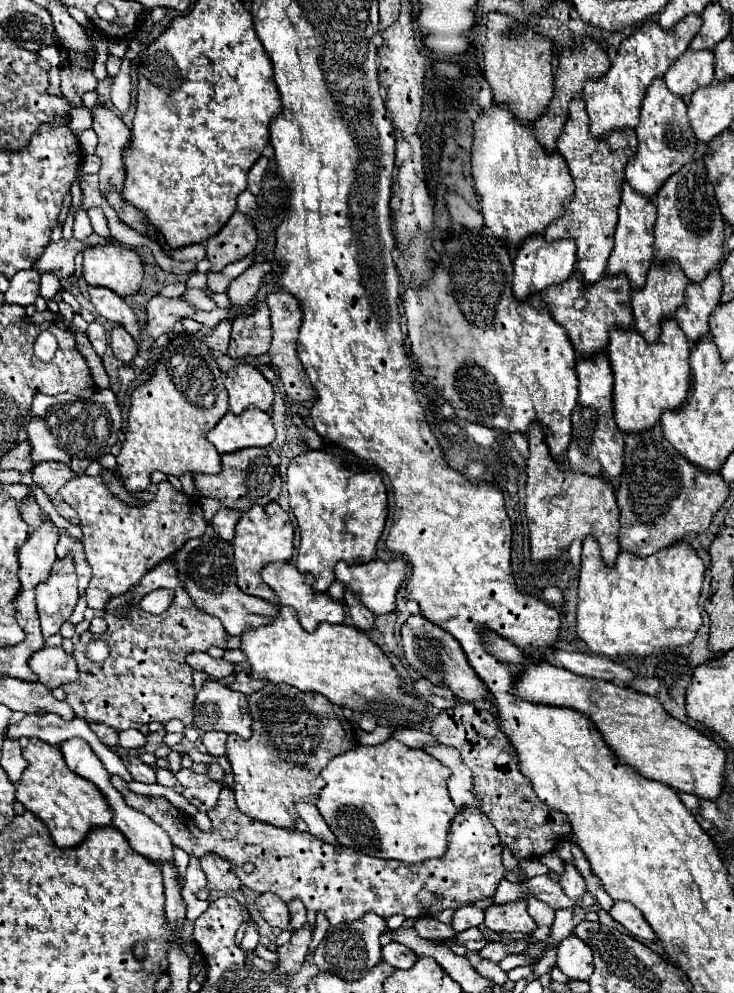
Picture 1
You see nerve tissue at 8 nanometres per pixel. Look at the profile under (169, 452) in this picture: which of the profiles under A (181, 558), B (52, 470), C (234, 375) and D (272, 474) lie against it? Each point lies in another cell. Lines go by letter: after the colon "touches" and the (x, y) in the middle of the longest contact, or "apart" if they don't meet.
A: apart
B: apart
C: touches (227, 392)
D: touches (211, 473)

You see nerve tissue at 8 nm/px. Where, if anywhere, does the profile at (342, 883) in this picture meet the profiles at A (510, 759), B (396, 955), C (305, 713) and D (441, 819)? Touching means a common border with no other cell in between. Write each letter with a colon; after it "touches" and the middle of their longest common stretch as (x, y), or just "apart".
A: touches (492, 825)
B: apart
C: touches (253, 817)
D: touches (397, 859)

